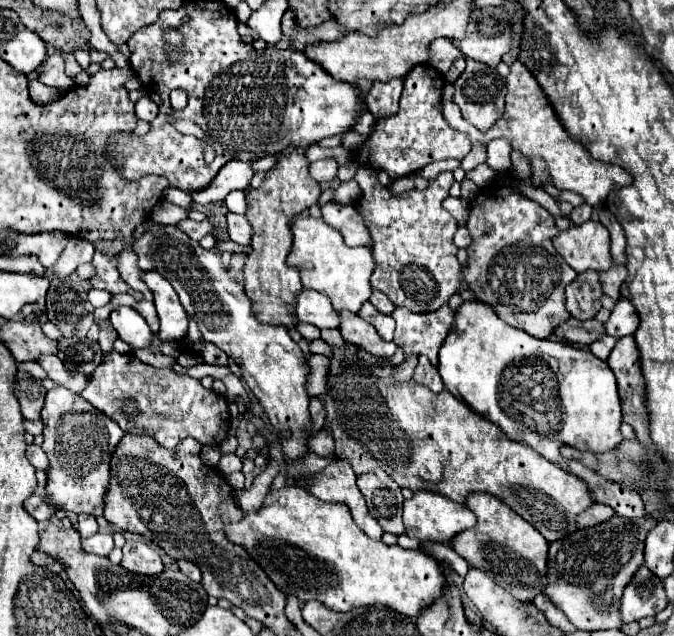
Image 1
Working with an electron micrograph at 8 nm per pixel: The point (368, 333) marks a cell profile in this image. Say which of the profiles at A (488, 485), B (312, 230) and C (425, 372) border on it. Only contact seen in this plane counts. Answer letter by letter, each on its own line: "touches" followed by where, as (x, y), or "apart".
A: touches (365, 351)
B: touches (348, 311)
C: apart

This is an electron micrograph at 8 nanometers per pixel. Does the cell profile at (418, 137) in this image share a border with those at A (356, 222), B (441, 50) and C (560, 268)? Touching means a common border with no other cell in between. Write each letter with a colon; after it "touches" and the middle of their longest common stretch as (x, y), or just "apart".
A: apart
B: touches (436, 68)
C: apart

